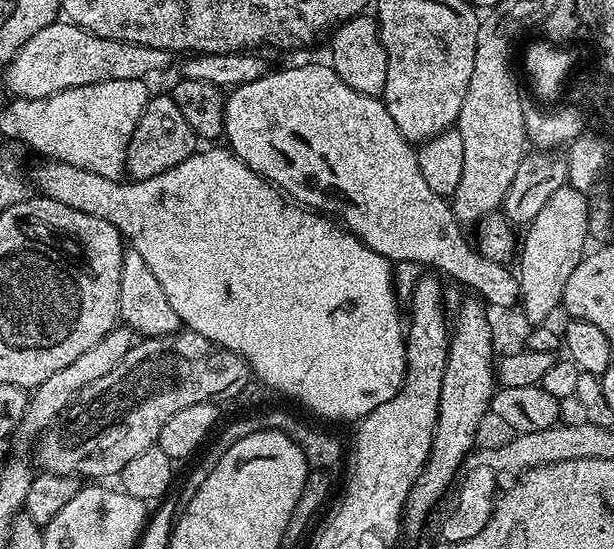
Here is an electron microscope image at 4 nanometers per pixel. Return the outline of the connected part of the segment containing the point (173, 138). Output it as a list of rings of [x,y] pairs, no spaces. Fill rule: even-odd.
[[[151,95],[146,104],[144,114],[128,142],[126,151],[125,175],[130,180],[147,180],[156,174],[164,174],[164,170],[172,170],[184,162],[199,147],[200,141],[195,136],[192,126],[180,114],[180,106],[176,106],[173,95]]]

